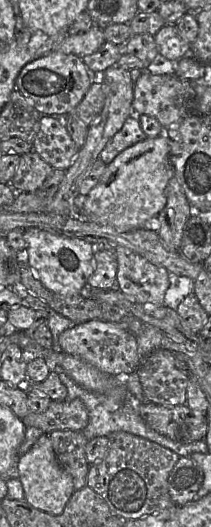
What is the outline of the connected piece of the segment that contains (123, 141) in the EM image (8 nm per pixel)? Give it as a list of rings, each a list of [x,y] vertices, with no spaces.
[[[137,114],[129,116],[123,127],[107,143],[100,153],[99,159],[106,165],[110,164],[122,151],[142,142],[147,138],[141,128]]]

